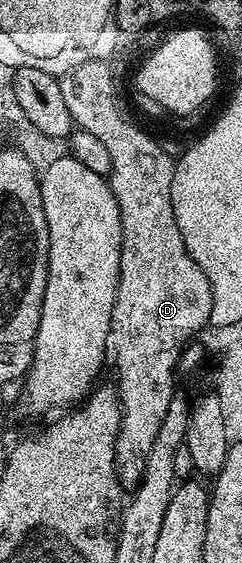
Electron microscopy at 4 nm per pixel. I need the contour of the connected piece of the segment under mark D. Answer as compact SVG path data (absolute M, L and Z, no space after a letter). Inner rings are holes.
M105 59L79 63L79 67L64 74L60 82L74 126L95 135L111 155L107 180L119 203L121 216L121 266L108 339L112 349L111 361L117 364L115 388L117 400L121 403L121 426L115 439L115 467L118 481L126 490L132 491L145 474L153 440L155 435L159 435L159 423L163 423L163 415L167 415L167 407L171 407L171 399L175 395L173 376L179 373L182 352L191 339L209 325L213 292L207 283L207 275L199 271L199 263L191 259L183 243L179 223L175 223L171 203L174 158L165 154L164 147L155 138L148 137L139 126L132 125L121 114L121 105L116 97L117 85L113 82L113 69L109 64Z

